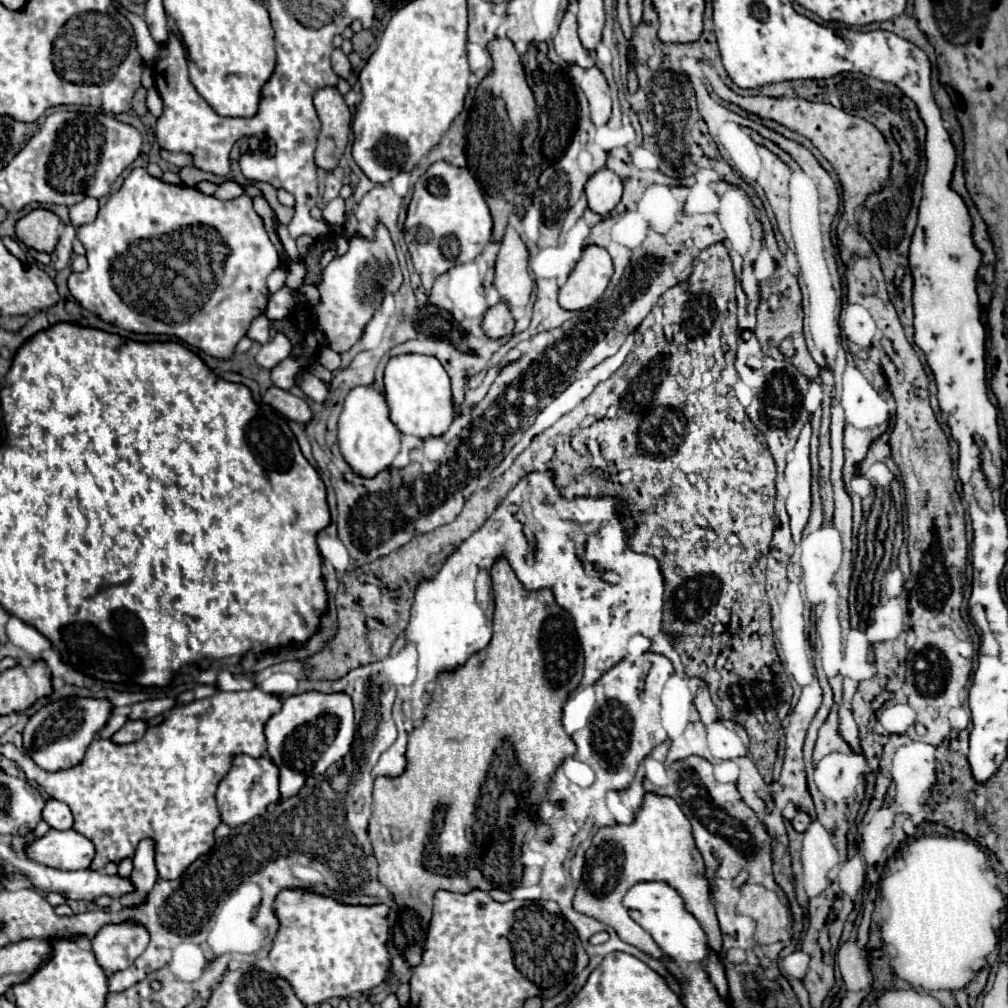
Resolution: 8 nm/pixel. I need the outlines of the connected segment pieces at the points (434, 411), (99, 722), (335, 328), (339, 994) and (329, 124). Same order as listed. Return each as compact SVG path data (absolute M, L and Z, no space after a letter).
M404 354L394 356L384 370L384 394L390 408L390 420L402 434L416 438L440 436L454 420L454 404L450 392L450 378L436 356Z
M60 698L40 708L24 728L24 754L28 754L40 768L58 772L78 766L84 760L88 746L98 738L112 714L112 702L108 698Z
M376 222L374 236L354 236L350 238L350 248L346 254L336 256L322 272L318 284L320 302L312 308L314 324L324 332L328 346L342 354L348 352L360 338L366 324L372 320L384 294L394 294L402 286L402 272L394 242L382 222Z
M284 888L274 900L278 932L268 952L268 960L274 964L278 974L294 986L296 998L304 1006L322 1004L328 998L352 998L368 992L384 982L390 968L388 912L390 908L386 904L344 904L308 888Z
M336 88L318 90L314 94L314 106L322 122L316 148L316 166L322 170L334 170L348 144L352 116Z

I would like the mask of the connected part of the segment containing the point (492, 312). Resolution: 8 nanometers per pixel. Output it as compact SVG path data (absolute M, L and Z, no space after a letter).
M502 300L496 306L492 306L488 310L488 314L484 316L482 328L484 328L484 332L490 338L510 336L512 334L512 328L514 328L514 316L510 312L510 306L506 302L502 302Z

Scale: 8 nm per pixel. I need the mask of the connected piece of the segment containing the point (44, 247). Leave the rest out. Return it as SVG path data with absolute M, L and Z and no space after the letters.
M36 208L16 222L16 238L38 252L52 252L58 242L60 218L46 208Z

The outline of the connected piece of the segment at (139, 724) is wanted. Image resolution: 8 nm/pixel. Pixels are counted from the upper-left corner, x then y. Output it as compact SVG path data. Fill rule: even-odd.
M128 720L120 732L116 732L112 738L114 742L136 742L142 738L148 730L148 724L144 720Z

